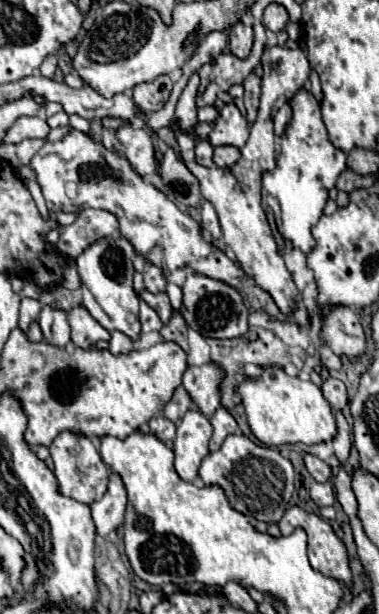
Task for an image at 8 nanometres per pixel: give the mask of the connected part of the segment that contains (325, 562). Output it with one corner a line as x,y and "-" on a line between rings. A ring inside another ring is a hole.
292,506
284,512
278,526
282,534
290,534
296,526
302,526
308,534
308,558
312,568
330,578
340,580
344,586
352,584
346,546
334,534
326,518
306,512
300,506

